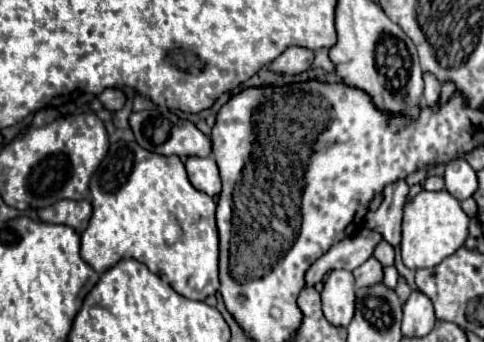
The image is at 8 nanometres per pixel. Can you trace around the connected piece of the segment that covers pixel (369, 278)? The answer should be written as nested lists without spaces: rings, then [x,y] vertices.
[[[369,258],[365,264],[355,268],[353,274],[355,274],[355,286],[357,288],[375,286],[375,284],[383,282],[383,266],[375,258]]]

